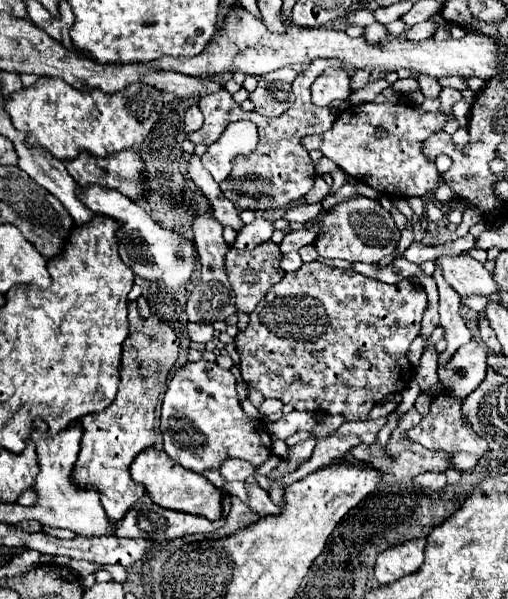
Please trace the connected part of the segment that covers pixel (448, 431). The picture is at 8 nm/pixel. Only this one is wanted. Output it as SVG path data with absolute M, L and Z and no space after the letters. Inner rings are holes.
M439 395L431 401L431 409L429 409L429 415L421 419L421 423L417 427L413 427L407 437L411 437L413 441L421 443L423 447L427 449L443 449L447 453L453 453L453 451L467 451L467 453L475 453L475 455L483 455L485 451L489 451L487 447L487 441L477 435L465 421L463 421L463 413L461 413L461 403L459 399L453 399L449 395Z

